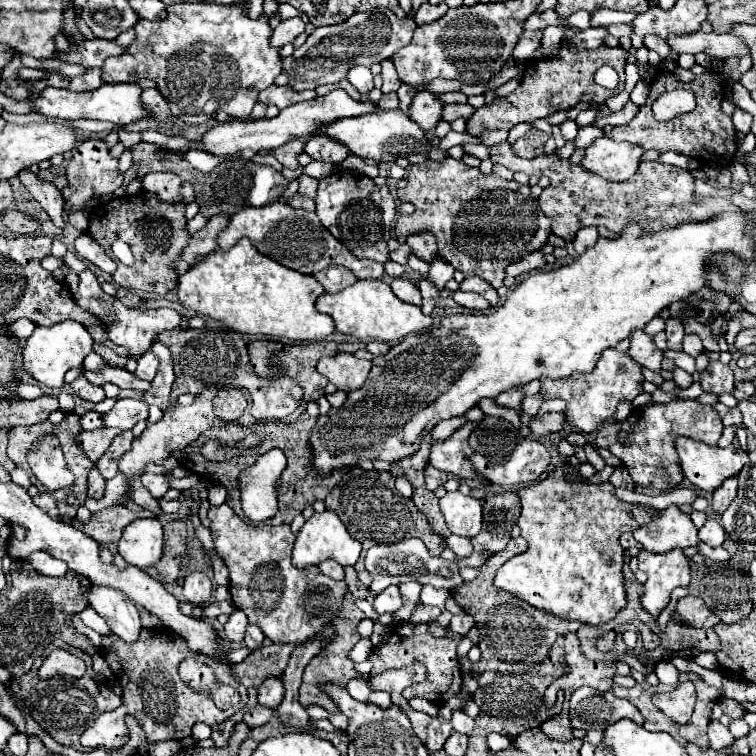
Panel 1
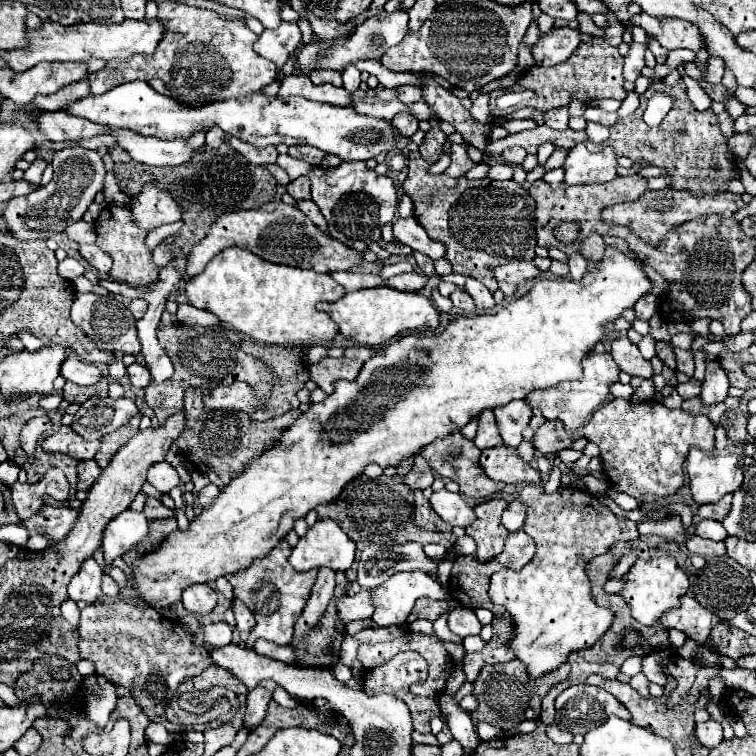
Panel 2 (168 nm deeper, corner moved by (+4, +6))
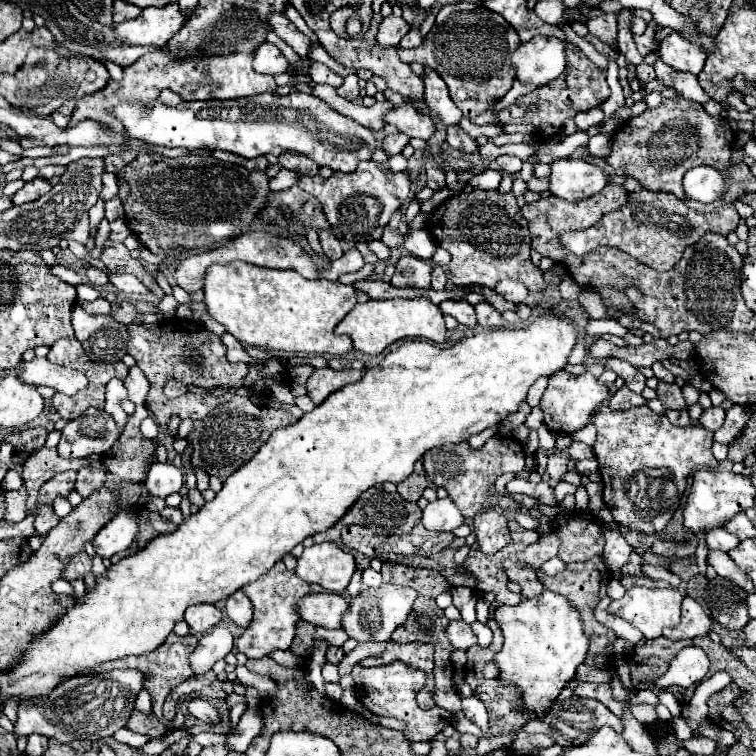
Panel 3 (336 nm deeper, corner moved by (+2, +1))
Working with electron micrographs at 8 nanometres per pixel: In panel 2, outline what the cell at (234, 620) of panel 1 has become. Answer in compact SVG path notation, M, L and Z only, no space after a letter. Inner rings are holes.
M210 623L204 627L204 647L206 651L224 647L232 641L232 627L228 623Z

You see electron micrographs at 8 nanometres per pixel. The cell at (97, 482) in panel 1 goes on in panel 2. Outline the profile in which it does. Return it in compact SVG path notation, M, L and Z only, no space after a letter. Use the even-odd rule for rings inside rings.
M94 459L90 461L78 461L78 489L80 491L88 491L92 487L92 483L98 479L100 475L100 467Z

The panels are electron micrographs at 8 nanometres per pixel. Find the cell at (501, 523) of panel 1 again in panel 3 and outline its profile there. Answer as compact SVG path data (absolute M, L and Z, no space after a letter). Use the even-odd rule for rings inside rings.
M486 510L474 516L472 532L476 536L476 544L484 554L496 554L510 542L508 520L500 510Z

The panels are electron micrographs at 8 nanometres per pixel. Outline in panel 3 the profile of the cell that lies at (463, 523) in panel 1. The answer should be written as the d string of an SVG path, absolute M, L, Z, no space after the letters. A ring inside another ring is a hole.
M442 498L436 502L430 502L422 510L422 524L428 530L436 532L452 532L458 526L466 524L466 518L460 514L460 510L454 506L450 498Z

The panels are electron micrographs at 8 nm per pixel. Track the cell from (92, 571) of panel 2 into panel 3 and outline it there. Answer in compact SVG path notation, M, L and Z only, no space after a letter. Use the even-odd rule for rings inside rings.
M80 552L76 554L72 560L70 560L70 566L66 566L64 570L64 576L68 580L76 580L76 578L84 578L92 568L92 558L86 554L86 552Z

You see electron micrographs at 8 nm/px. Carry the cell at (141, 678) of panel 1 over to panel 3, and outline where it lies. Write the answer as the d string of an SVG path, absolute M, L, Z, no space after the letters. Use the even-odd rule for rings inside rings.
M174 632L168 634L168 638L164 640L162 646L158 646L154 652L150 654L144 654L144 656L126 656L126 658L120 658L120 660L112 660L112 662L104 662L96 668L92 668L90 672L108 672L108 670L116 670L116 668L136 668L136 670L142 670L144 674L144 688L150 692L152 696L152 712L155 718L159 721L162 719L162 706L166 696L170 694L172 688L176 688L178 684L182 684L184 680L188 680L190 676L194 676L194 670L190 666L190 660L188 656L194 652L198 644L198 638L194 634L188 634L188 636L178 636Z

